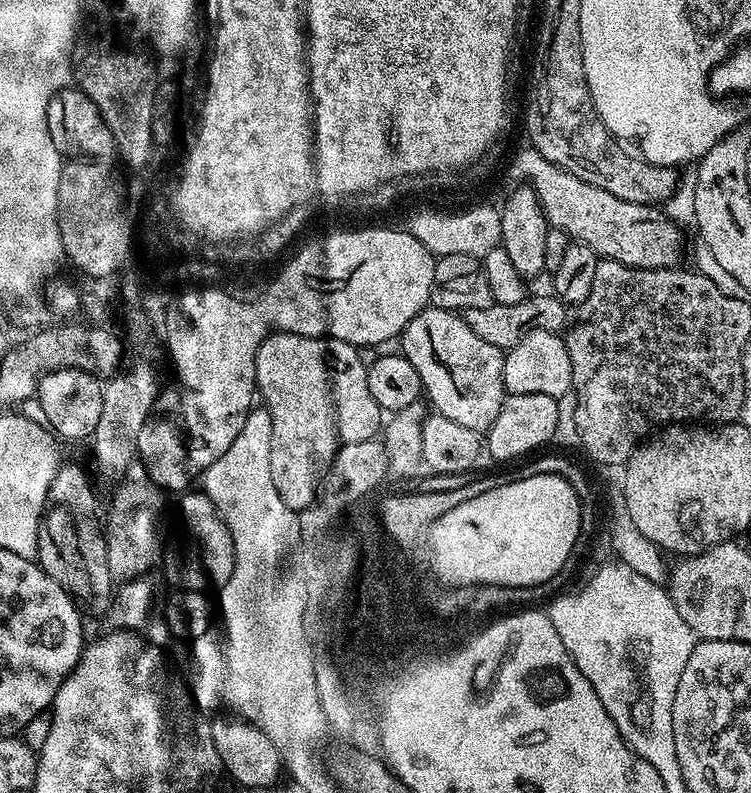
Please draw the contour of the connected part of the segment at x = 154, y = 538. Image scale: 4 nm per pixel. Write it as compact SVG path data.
M135 460L132 462L131 466L127 468L126 475L123 476L123 478L117 483L117 486L115 487L115 494L114 498L112 500L112 508L110 510L110 516L107 520L106 518L106 527L104 530L105 533L105 540L107 542L107 565L110 567L110 574L112 578L115 581L118 582L125 582L134 580L139 577L143 577L144 575L147 575L150 571L148 571L155 563L156 565L159 563L159 560L162 556L162 548L160 552L160 520L162 518L162 510L164 508L164 498L165 496L163 494L163 491L157 487L155 483L149 478L148 471L145 470L144 464L141 463L139 460Z

